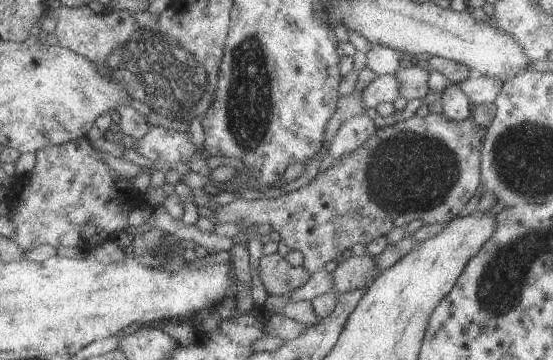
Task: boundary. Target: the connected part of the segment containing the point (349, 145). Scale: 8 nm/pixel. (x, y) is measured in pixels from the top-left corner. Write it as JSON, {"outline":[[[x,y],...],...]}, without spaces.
{"outline":[[[359,116],[343,121],[337,136],[329,145],[328,153],[337,159],[358,149],[378,129],[374,120]]]}

